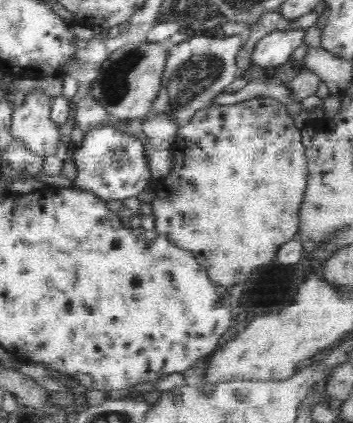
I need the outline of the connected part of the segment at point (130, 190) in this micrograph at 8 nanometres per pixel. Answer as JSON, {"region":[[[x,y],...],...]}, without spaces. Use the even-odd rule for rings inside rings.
{"region":[[[112,123],[86,130],[82,143],[71,157],[77,169],[77,176],[71,187],[93,193],[104,201],[136,197],[146,189],[151,179],[147,155],[144,143],[138,137],[114,128]]]}

